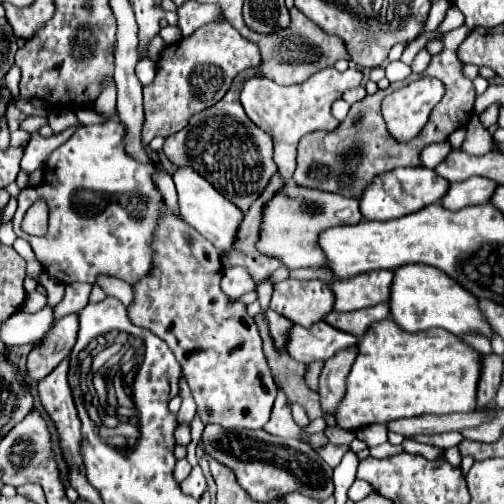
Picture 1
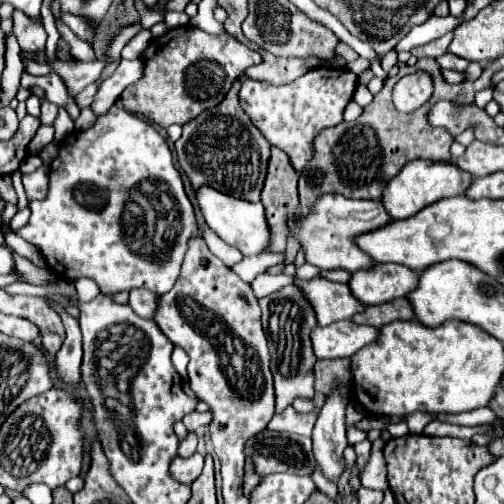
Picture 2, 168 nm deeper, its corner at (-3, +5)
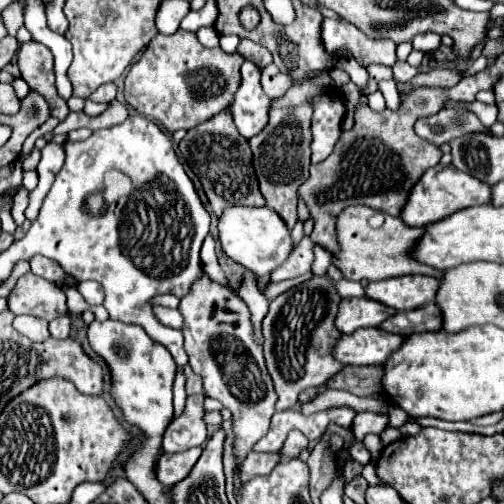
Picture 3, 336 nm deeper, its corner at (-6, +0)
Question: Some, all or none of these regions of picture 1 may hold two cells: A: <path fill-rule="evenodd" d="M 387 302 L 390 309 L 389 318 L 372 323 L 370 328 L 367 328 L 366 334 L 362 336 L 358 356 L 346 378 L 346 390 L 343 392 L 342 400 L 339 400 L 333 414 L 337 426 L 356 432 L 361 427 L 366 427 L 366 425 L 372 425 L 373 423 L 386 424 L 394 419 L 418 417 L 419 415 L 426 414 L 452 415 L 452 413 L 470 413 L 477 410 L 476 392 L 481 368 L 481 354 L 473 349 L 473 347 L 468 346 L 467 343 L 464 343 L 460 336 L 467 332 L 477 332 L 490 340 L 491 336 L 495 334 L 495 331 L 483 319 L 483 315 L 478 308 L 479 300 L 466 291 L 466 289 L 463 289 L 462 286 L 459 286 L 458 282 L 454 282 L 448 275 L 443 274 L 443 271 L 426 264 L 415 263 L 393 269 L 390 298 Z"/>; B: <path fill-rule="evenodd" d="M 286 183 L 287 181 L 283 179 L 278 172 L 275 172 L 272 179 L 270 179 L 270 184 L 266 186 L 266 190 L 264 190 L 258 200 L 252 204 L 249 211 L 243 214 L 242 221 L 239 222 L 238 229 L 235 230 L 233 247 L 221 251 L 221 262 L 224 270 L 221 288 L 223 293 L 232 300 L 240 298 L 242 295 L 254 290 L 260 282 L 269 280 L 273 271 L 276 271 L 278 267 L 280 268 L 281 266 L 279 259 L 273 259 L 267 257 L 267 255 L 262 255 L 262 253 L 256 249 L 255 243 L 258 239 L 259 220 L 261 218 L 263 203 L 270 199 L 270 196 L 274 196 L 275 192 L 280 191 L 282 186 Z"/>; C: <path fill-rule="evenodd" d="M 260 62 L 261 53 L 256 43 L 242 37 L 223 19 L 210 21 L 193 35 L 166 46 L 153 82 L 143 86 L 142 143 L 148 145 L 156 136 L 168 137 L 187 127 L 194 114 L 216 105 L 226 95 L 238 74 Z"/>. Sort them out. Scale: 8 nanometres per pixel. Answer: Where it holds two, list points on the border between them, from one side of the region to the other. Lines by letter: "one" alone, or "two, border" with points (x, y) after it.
A: two, border (389, 318), (408, 332), (441, 327), (459, 336)
B: two, border (224, 271), (232, 266), (243, 266), (256, 284)
C: one

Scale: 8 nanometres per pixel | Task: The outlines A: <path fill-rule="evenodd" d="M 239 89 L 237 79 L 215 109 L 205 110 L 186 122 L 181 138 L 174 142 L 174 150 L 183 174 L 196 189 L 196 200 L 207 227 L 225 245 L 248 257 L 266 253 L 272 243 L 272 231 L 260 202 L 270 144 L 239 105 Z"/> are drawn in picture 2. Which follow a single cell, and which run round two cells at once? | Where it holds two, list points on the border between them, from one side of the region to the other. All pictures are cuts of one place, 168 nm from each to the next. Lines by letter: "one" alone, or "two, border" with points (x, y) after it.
A: two, border (196, 189), (202, 185), (209, 185), (234, 197), (259, 202)

